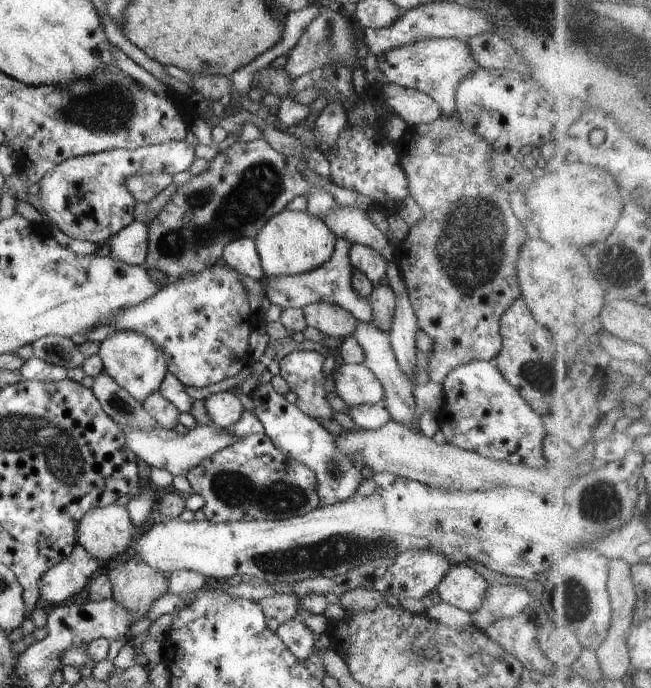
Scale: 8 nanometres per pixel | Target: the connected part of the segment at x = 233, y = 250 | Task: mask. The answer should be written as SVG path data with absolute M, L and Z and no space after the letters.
M240 236L234 242L226 244L221 257L228 268L232 268L240 274L246 274L258 281L265 276L254 239Z

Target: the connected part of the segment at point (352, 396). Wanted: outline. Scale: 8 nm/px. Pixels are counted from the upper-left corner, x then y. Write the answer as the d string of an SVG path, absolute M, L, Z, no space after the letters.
M342 363L333 369L334 392L348 404L382 403L384 390L380 380L363 363Z

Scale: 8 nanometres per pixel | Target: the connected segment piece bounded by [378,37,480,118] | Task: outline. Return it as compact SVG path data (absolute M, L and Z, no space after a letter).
M420 38L412 44L397 47L396 50L388 51L381 57L378 57L379 67L386 82L396 83L404 88L416 89L422 91L442 110L441 116L454 116L456 114L455 92L460 86L462 78L468 78L480 64L470 52L470 46L462 38Z

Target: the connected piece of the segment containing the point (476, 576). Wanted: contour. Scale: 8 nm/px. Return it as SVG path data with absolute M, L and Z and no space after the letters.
M451 565L436 590L444 603L455 606L461 612L474 612L480 608L488 586L488 582L474 568L468 565Z

